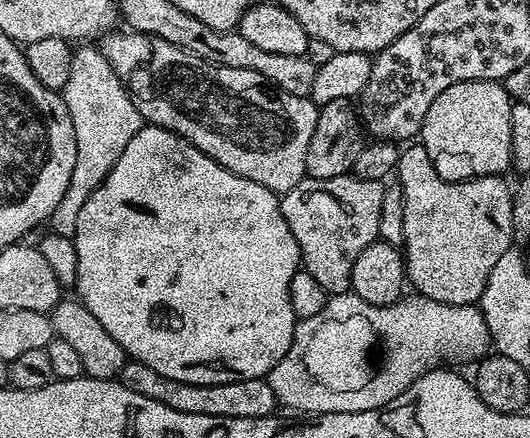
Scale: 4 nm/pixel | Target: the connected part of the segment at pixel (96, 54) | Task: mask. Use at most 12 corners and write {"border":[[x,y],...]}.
{"border":[[96,45],[63,91],[75,168],[51,219],[73,237],[87,196],[143,125]]}

